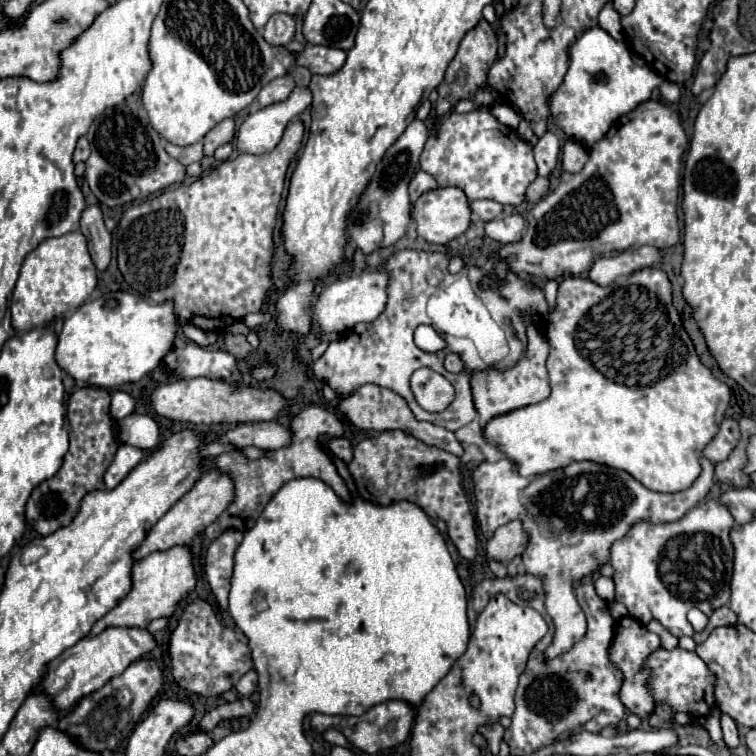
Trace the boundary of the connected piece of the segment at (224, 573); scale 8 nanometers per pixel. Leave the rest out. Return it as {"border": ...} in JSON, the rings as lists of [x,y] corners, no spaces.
{"border":[[[224,530],[206,550],[206,564],[204,574],[218,598],[222,608],[228,606],[228,590],[230,590],[230,576],[232,576],[232,556],[242,540],[240,530]]]}

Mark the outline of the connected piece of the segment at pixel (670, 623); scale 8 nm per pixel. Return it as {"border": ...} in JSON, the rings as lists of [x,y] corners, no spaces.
{"border":[[[716,500],[702,502],[694,506],[686,516],[668,524],[652,524],[640,522],[630,528],[626,538],[612,546],[610,564],[614,566],[614,584],[616,584],[616,602],[622,602],[628,608],[628,614],[642,624],[648,624],[656,618],[670,634],[674,636],[692,636],[692,626],[686,620],[690,608],[702,610],[710,616],[716,608],[728,604],[730,600],[730,578],[732,578],[732,544],[730,544],[730,528],[734,526],[734,518],[726,506]]]}

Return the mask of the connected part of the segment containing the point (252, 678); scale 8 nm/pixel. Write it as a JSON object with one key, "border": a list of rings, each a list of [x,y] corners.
{"border":[[[250,670],[250,672],[246,672],[246,674],[238,680],[236,690],[238,690],[242,696],[250,696],[250,694],[256,690],[256,684],[258,684],[256,670]]]}

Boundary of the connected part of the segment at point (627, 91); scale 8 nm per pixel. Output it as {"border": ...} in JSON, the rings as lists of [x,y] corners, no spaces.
{"border":[[[600,26],[586,30],[570,48],[570,68],[562,86],[550,96],[556,124],[570,136],[590,146],[608,132],[612,122],[646,102],[662,78],[648,66],[632,62],[628,48],[608,36]]]}

